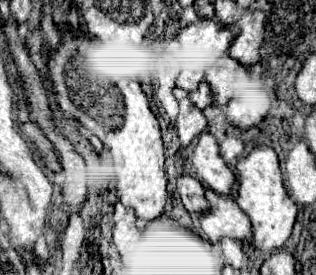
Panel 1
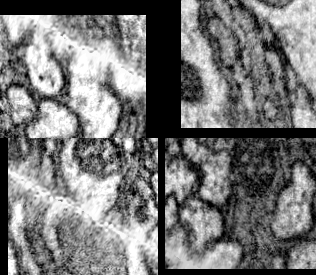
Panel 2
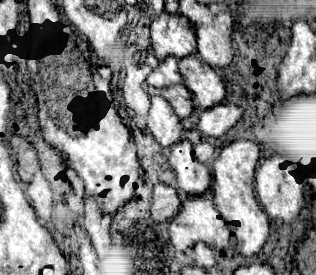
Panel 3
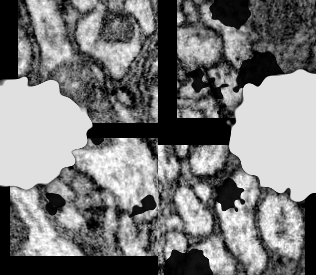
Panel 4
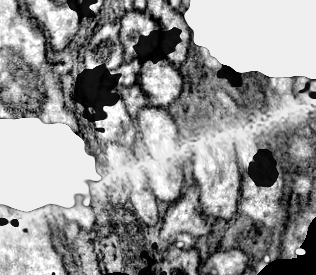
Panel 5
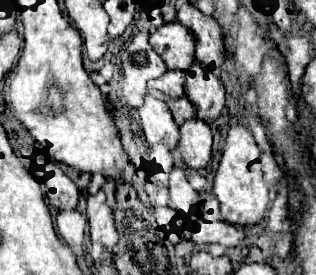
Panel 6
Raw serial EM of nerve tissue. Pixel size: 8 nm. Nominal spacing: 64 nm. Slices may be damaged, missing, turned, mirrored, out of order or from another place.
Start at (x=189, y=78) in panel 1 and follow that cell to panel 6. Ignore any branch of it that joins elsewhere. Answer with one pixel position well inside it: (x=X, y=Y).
(x=173, y=85)

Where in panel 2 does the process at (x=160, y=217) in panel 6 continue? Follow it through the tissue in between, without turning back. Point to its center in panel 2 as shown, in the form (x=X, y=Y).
(x=24, y=107)

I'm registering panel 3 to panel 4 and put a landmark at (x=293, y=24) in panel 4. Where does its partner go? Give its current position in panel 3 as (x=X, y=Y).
(x=268, y=22)

